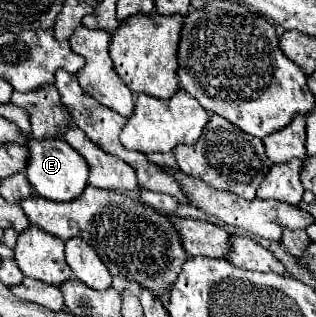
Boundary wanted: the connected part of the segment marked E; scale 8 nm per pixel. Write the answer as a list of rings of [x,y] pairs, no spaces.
[[[30,139],[28,149],[30,149],[30,161],[26,167],[26,177],[40,197],[46,197],[56,203],[68,203],[76,197],[80,197],[80,191],[84,191],[88,185],[90,169],[86,165],[86,161],[66,141],[62,141],[62,139],[44,139],[44,141]]]

